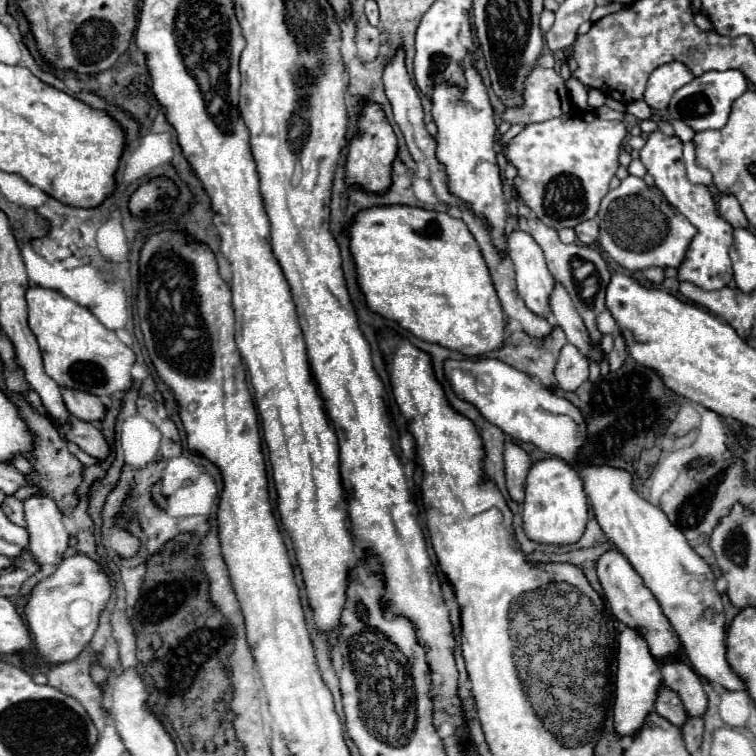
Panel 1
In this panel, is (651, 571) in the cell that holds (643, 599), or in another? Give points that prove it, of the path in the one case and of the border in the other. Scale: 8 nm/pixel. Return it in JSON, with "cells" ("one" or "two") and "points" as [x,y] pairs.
{"cells":"two","points":[[614,547],[624,555],[628,563],[642,577],[646,587],[652,591],[654,597],[660,602],[664,615],[666,615],[680,638],[683,658]]}

